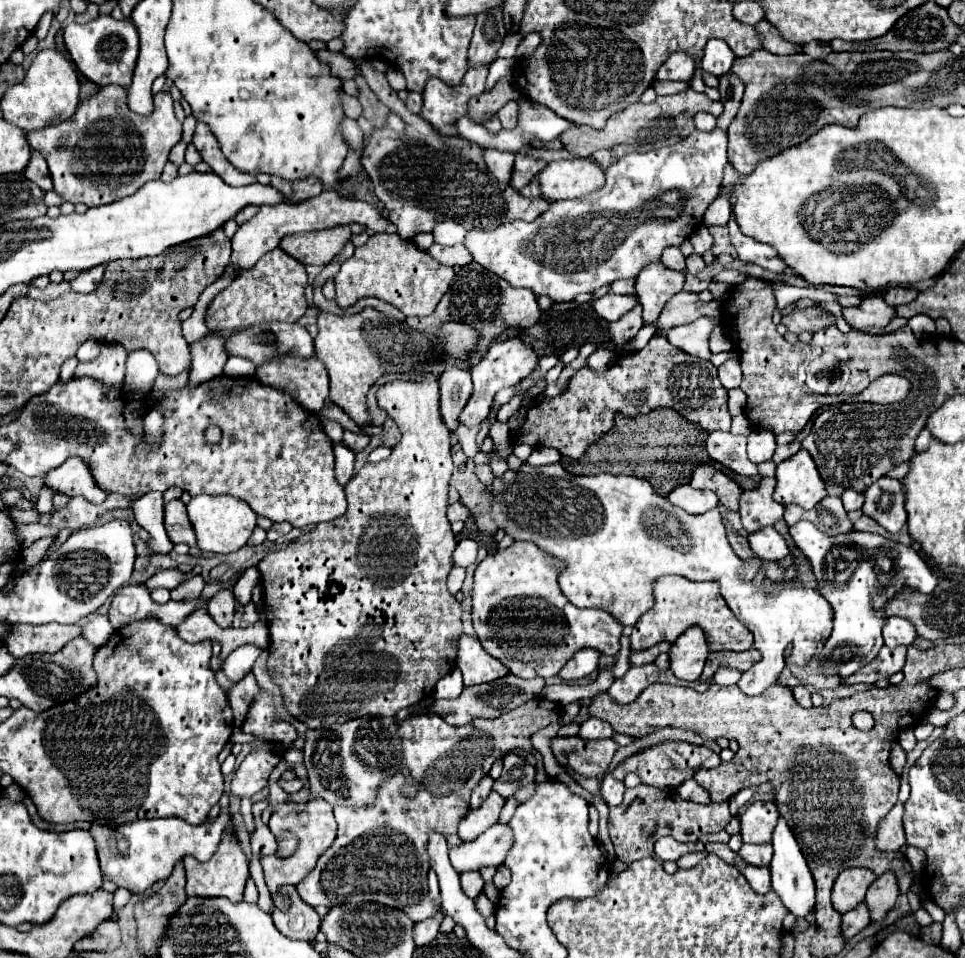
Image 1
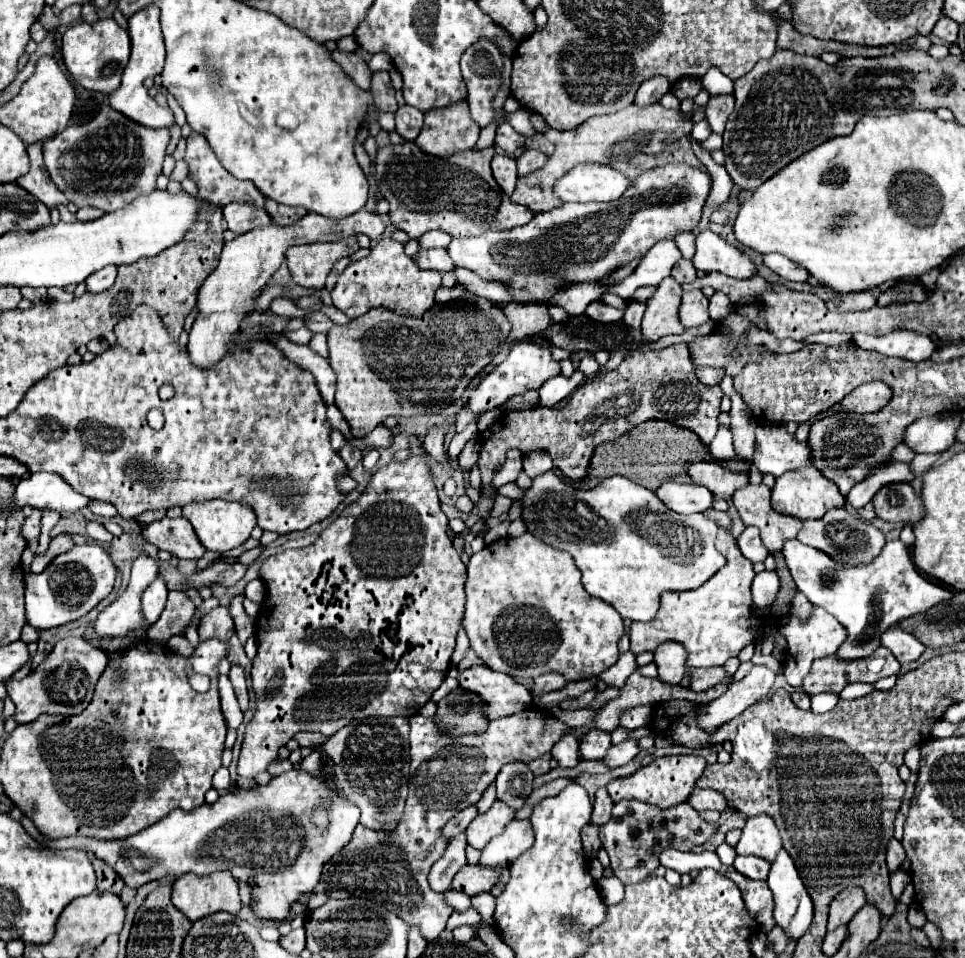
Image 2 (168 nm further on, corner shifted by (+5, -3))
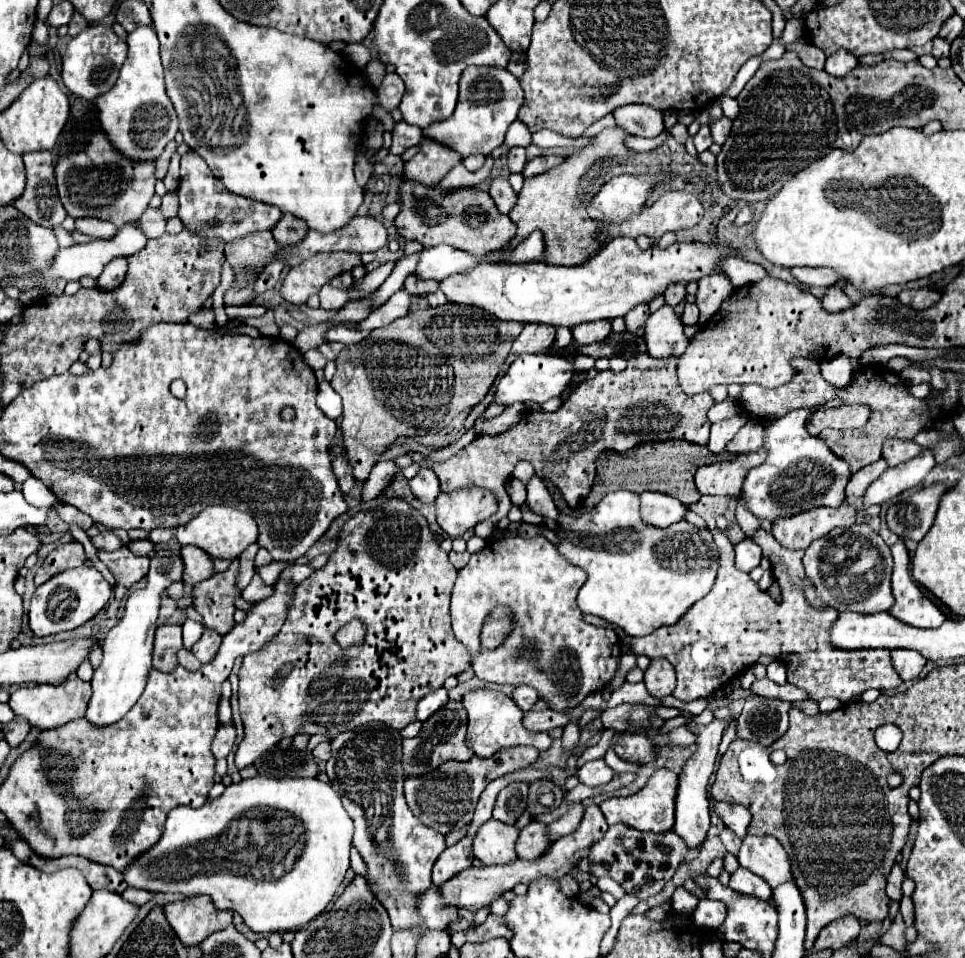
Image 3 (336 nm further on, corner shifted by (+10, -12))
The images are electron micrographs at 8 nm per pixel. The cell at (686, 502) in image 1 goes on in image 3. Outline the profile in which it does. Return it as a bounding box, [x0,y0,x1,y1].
[641,491,687,527]

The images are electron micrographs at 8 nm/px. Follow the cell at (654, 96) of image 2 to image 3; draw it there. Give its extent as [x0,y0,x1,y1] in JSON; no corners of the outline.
[613,103,665,137]

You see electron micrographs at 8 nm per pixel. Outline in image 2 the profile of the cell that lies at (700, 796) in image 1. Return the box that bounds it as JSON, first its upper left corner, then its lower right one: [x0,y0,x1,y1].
[688,788,730,812]

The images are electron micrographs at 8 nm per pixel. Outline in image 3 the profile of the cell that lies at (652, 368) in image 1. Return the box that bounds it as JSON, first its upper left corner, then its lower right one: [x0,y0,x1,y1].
[411,353,715,539]

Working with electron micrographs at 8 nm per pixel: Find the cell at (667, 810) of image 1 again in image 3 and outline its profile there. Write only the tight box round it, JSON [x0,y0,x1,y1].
[589,825,689,899]

